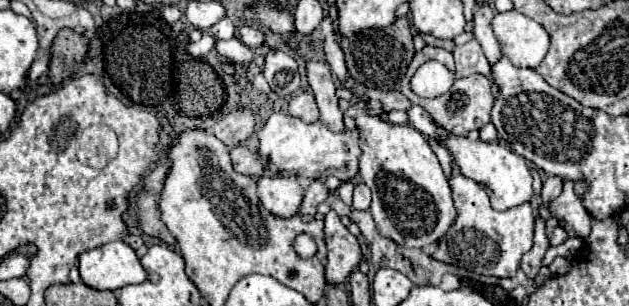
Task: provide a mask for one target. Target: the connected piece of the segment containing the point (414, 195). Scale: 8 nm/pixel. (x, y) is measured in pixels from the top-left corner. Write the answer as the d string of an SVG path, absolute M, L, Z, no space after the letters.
M367 101L353 103L345 111L345 115L353 117L359 129L359 147L363 151L359 157L359 175L373 193L371 215L375 219L377 231L383 237L389 237L391 241L407 249L415 249L439 241L455 221L455 207L453 207L453 197L451 197L451 187L447 183L447 177L437 161L437 155L429 147L425 135L421 135L411 125L393 125L385 121L381 115L369 115Z

